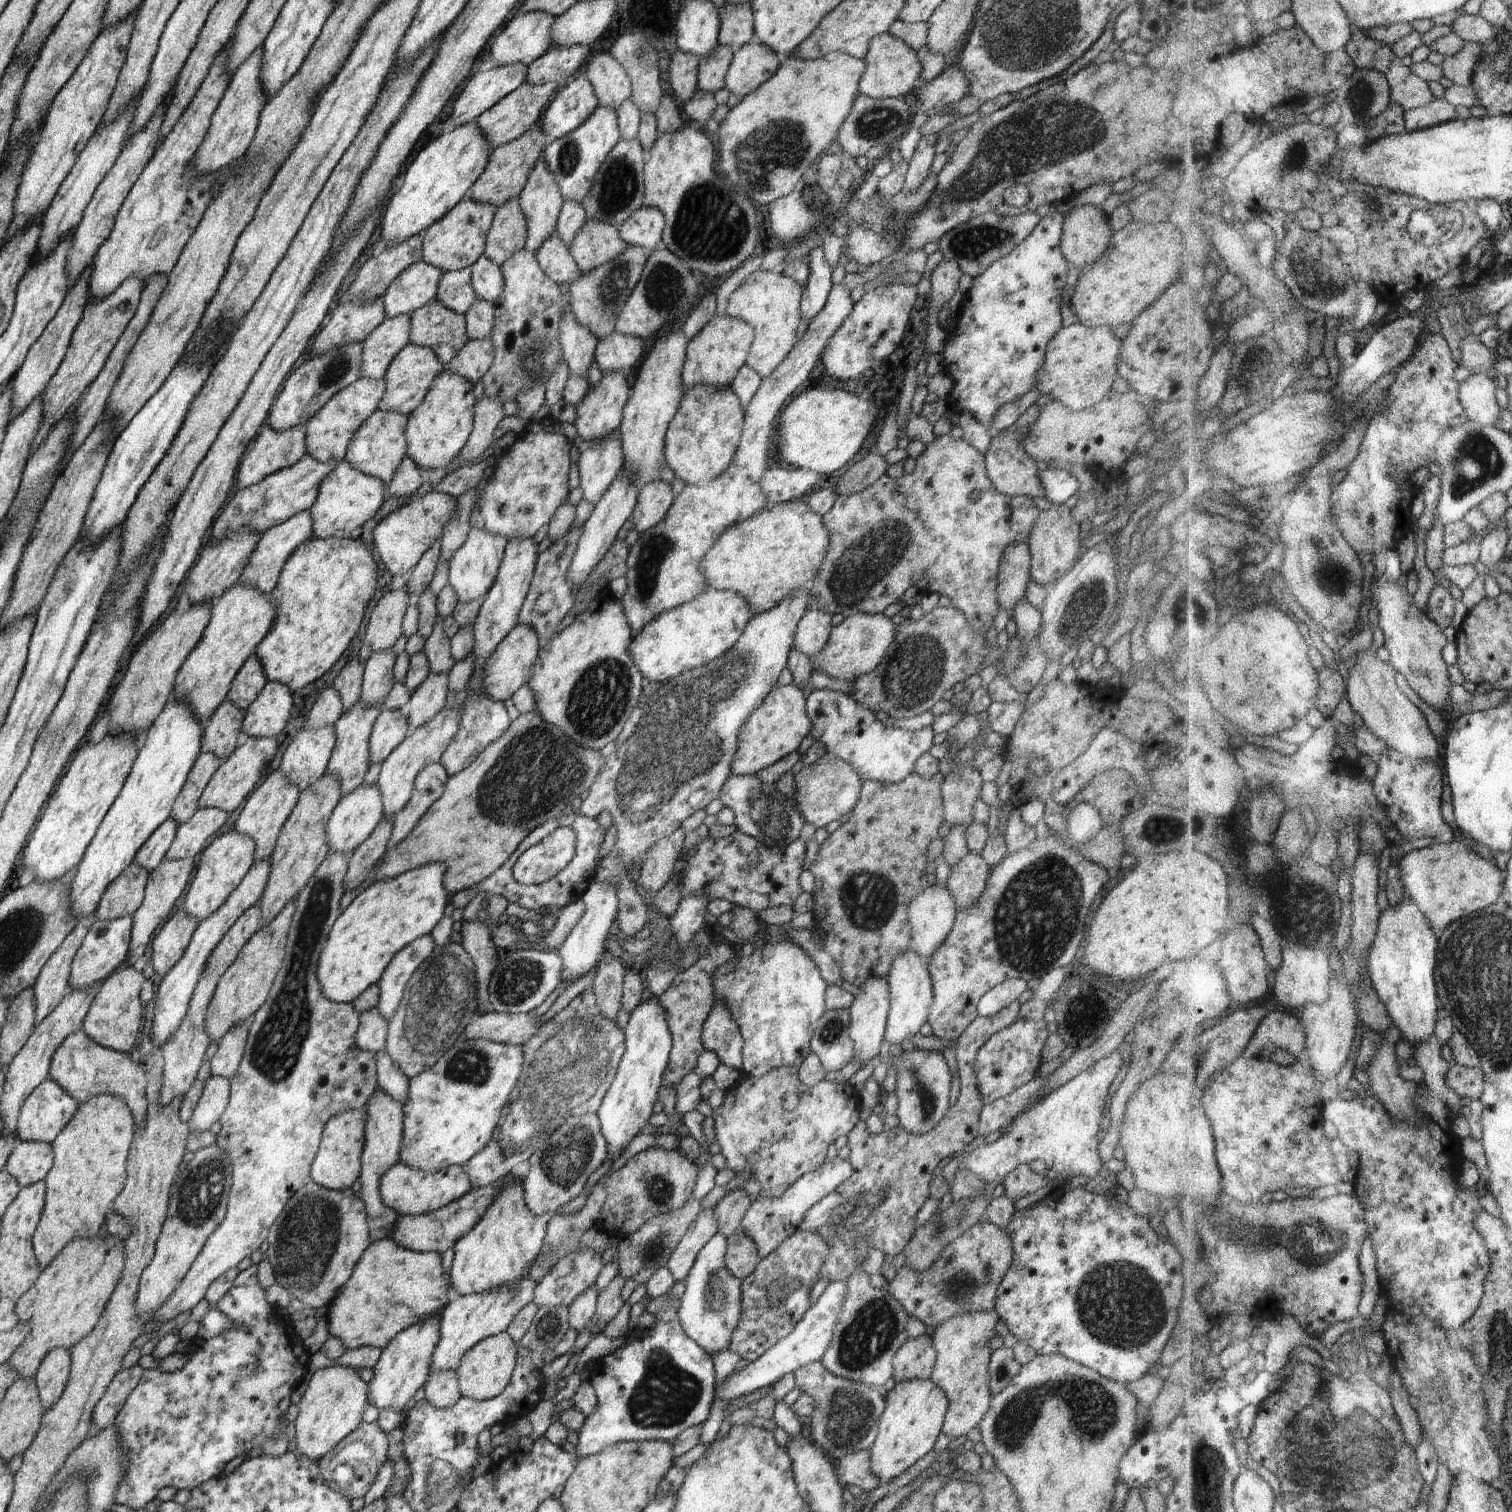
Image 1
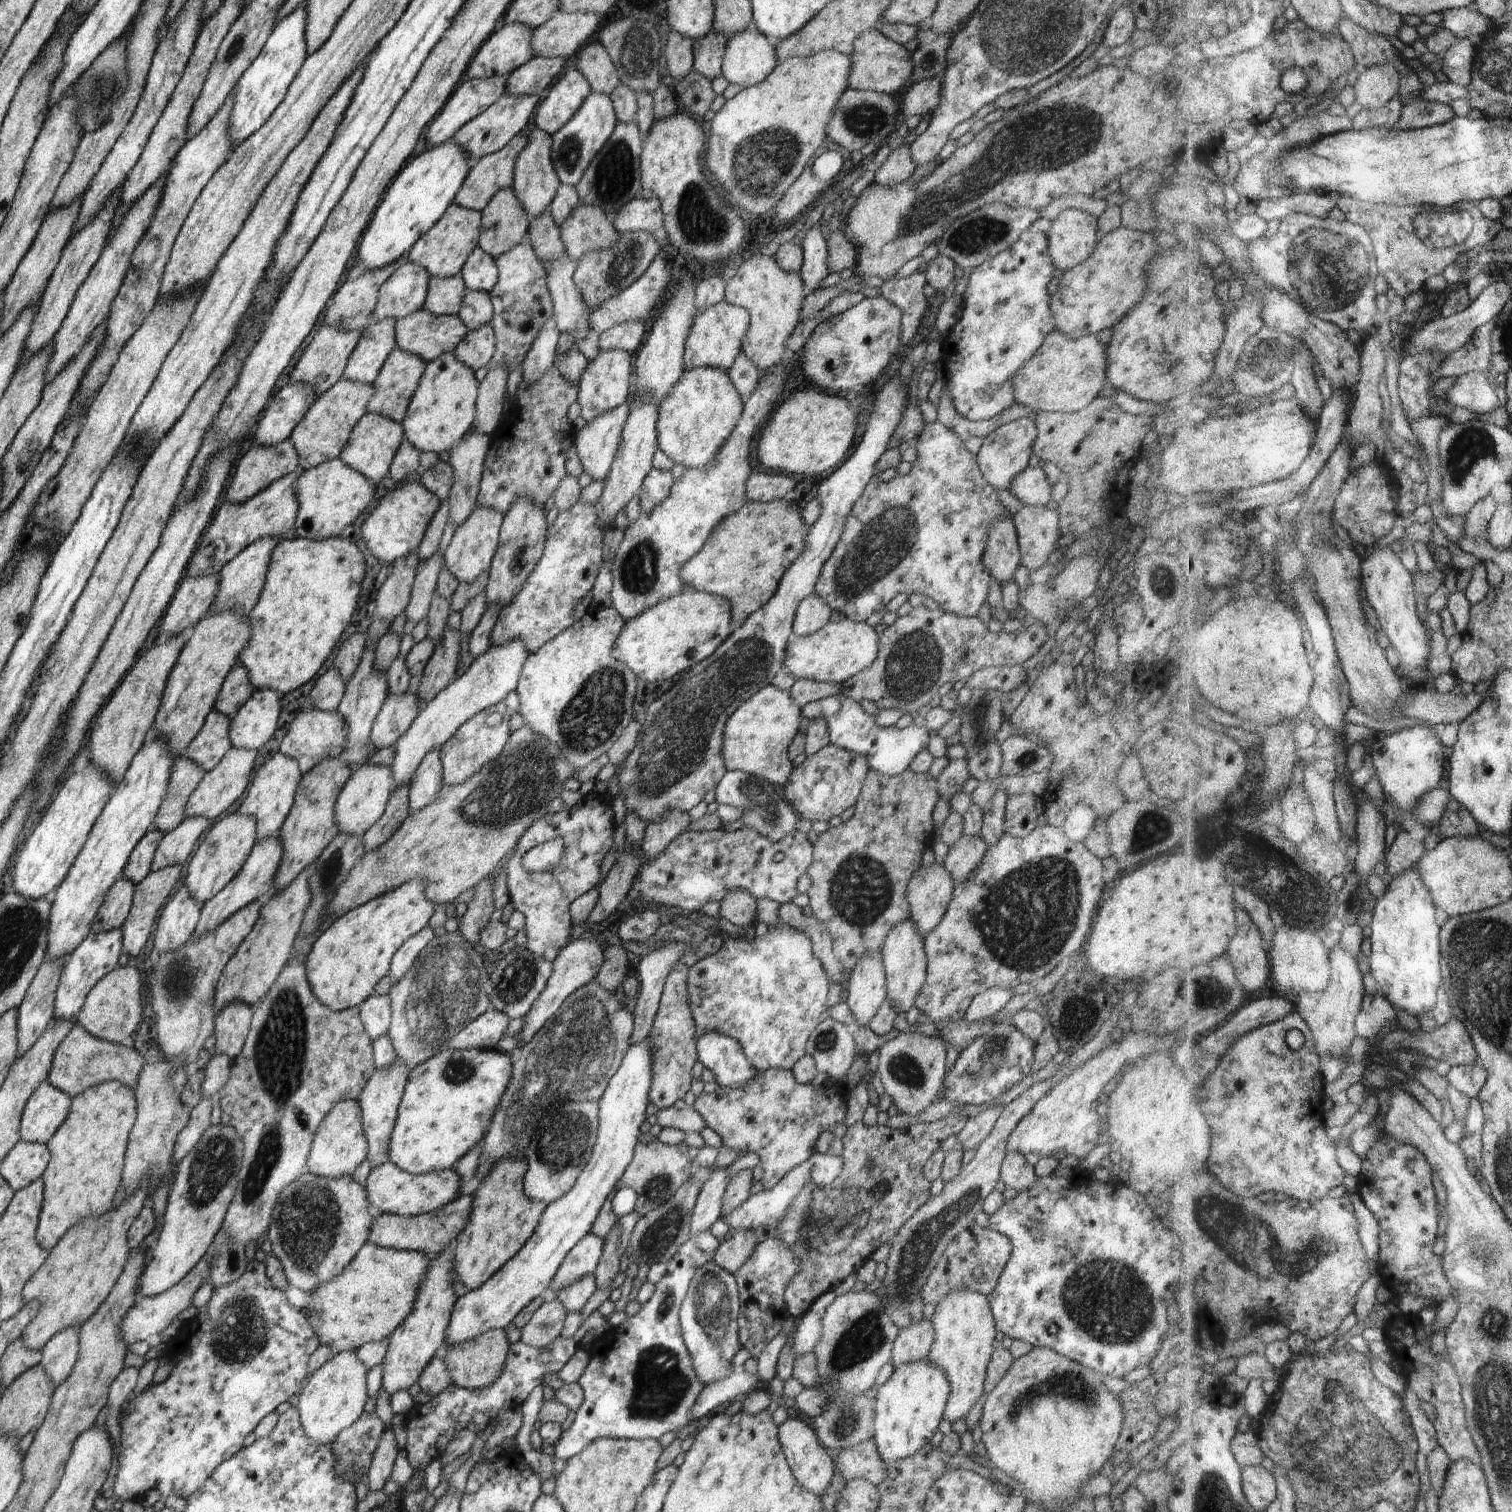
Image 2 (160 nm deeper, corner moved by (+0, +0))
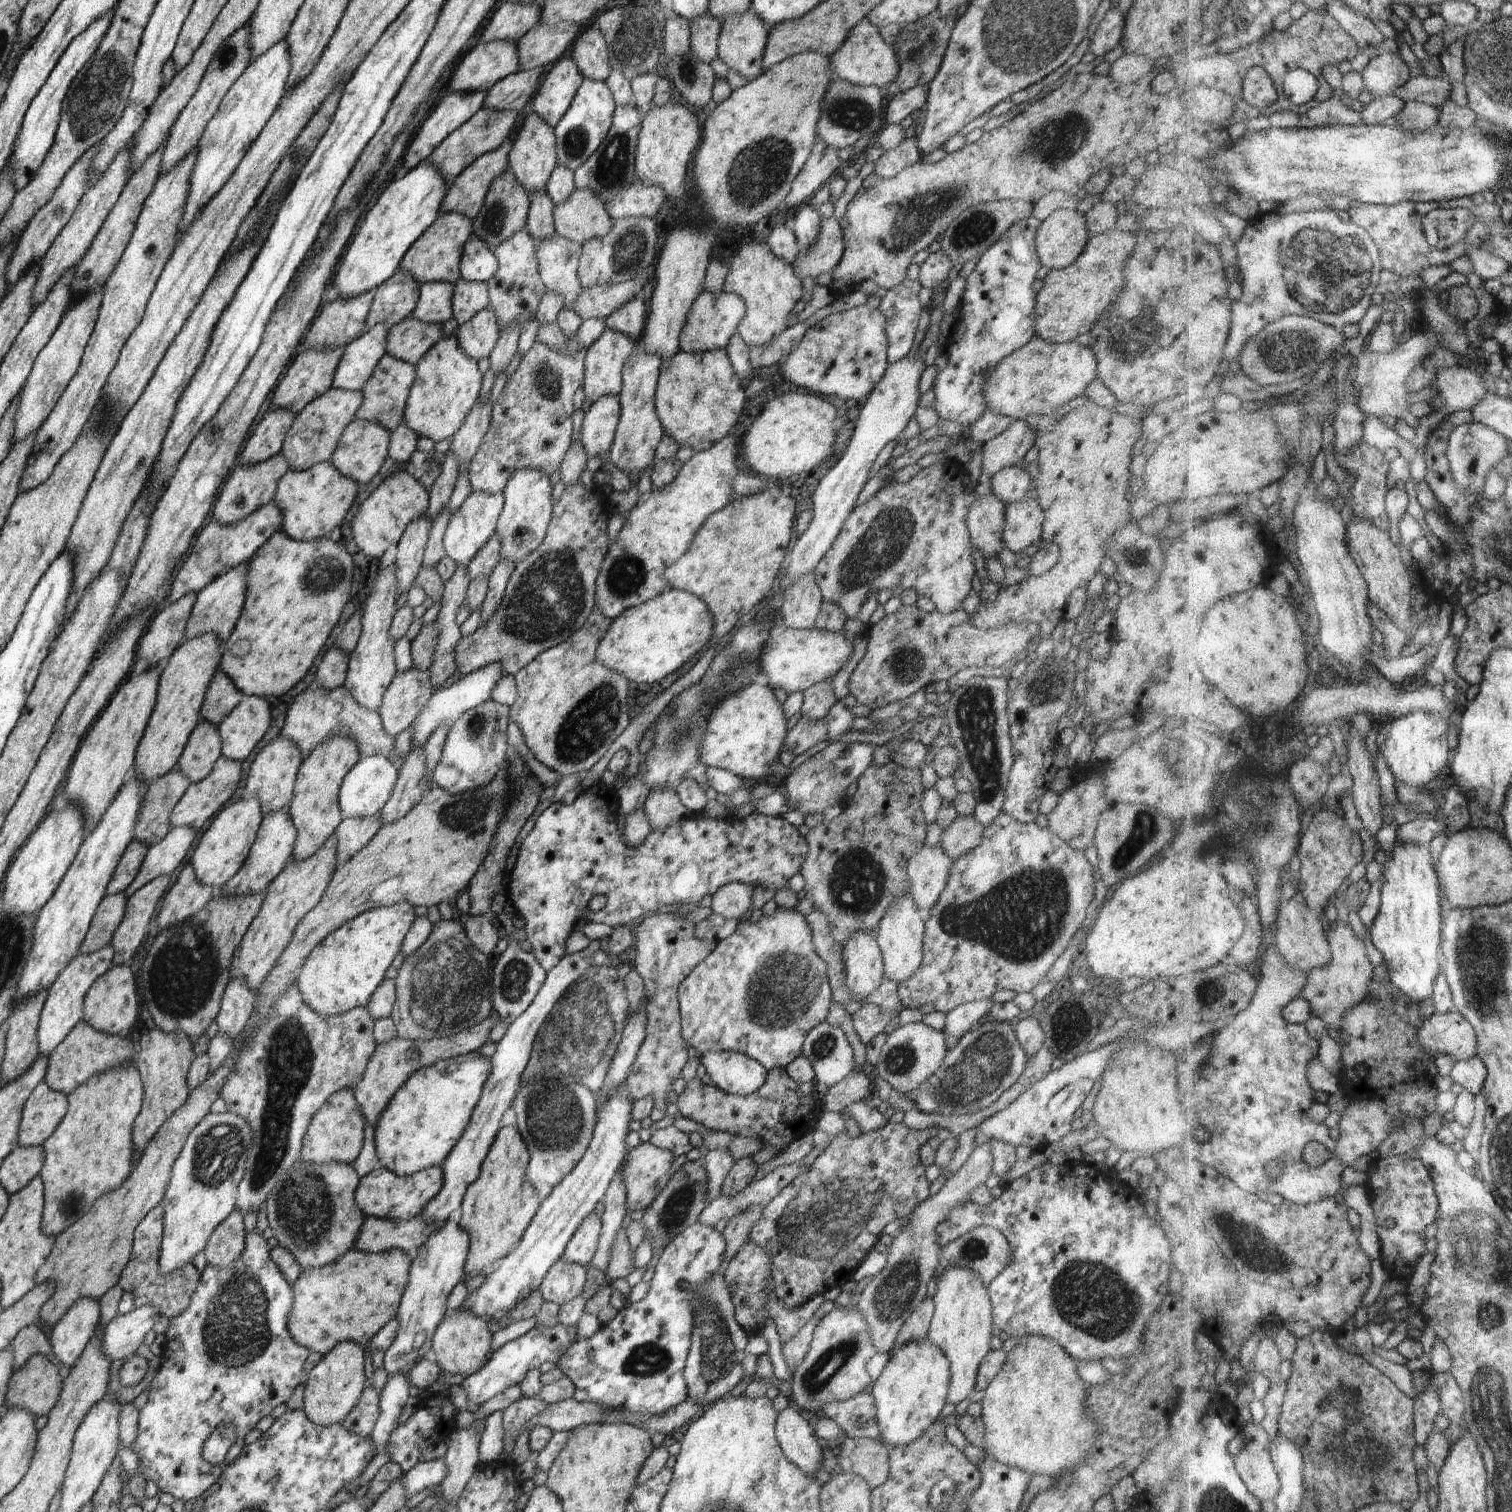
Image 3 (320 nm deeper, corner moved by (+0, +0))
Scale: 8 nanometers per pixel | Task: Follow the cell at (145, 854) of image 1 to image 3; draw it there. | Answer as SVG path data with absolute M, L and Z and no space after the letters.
M138 841L130 842L108 883L107 895L122 893L132 884L134 878L137 877L148 849L146 845Z

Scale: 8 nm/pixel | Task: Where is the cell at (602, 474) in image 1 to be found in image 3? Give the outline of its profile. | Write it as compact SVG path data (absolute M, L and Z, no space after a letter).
M606 395L591 404L585 412L581 428L583 449L589 457L602 455L610 450L615 430L621 415L621 404L617 395Z

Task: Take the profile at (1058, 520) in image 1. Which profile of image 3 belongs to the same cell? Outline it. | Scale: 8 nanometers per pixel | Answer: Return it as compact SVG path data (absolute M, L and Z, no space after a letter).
M1022 497L1004 505L1005 524L1001 538L1012 552L1018 554L1041 538L1044 513L1034 498Z

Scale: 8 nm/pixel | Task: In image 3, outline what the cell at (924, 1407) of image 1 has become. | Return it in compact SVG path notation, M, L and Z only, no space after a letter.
M927 1338L896 1345L888 1353L888 1362L868 1391L877 1406L877 1423L881 1440L888 1446L913 1443L931 1424L942 1418L950 1384L950 1365L939 1346Z

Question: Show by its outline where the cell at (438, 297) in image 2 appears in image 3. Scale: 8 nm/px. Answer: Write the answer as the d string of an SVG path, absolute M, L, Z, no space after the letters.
M434 281L419 286L419 299L412 318L423 323L443 323L453 318L451 298L455 284Z

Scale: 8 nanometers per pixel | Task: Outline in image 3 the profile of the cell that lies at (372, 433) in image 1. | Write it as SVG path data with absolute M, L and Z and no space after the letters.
M354 419L342 431L338 446L332 453L330 462L334 468L358 484L368 484L382 468L382 463L389 456L391 432L378 423Z

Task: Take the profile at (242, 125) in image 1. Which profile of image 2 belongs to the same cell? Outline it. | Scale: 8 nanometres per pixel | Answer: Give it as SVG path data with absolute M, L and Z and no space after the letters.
M234 90L226 97L220 110L210 119L210 122L194 138L188 139L178 151L164 179L161 190L161 201L158 201L145 236L134 248L130 261L130 269L126 270L122 284L116 298L111 302L109 317L105 322L105 341L101 342L89 368L85 370L85 376L79 382L77 393L74 393L65 412L64 421L68 421L73 415L80 415L95 399L102 385L106 382L115 362L118 362L119 354L123 346L134 336L134 333L142 326L147 314L157 304L157 296L161 287L162 275L169 261L169 256L186 217L189 215L192 205L200 196L206 183L218 170L218 167L232 154L233 143L229 140L229 114L232 110L235 95Z

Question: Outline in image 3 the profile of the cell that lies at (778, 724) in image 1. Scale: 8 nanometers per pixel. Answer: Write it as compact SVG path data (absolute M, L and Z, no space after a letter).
M754 683L739 688L718 701L711 710L697 750L698 762L762 781L760 777L772 774L768 773L768 763L784 750L787 721L782 704L768 685Z

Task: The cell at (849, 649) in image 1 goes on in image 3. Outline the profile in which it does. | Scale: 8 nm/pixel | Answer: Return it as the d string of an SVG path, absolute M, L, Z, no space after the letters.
M782 629L770 632L765 645L762 645L761 672L768 676L768 686L775 690L784 688L788 694L803 692L813 684L828 677L834 679L842 663L853 653L853 643L844 639L843 630L831 633L818 629Z

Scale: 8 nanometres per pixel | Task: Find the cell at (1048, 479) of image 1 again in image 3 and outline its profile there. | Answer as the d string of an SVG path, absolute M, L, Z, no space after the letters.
M1020 466L1006 467L990 477L993 494L1004 504L1024 497L1030 483L1030 475Z

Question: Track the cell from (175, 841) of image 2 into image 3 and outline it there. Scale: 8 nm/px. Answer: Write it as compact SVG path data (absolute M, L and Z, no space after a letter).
M187 826L170 828L162 842L148 849L137 877L123 890L125 897L129 899L139 888L160 875L170 876L184 862L195 834L196 830Z

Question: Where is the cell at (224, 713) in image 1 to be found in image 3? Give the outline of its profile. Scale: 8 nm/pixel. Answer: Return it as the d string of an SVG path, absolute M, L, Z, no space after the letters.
M200 720L190 733L176 768L191 783L206 778L221 757L221 738L217 728L208 721Z

